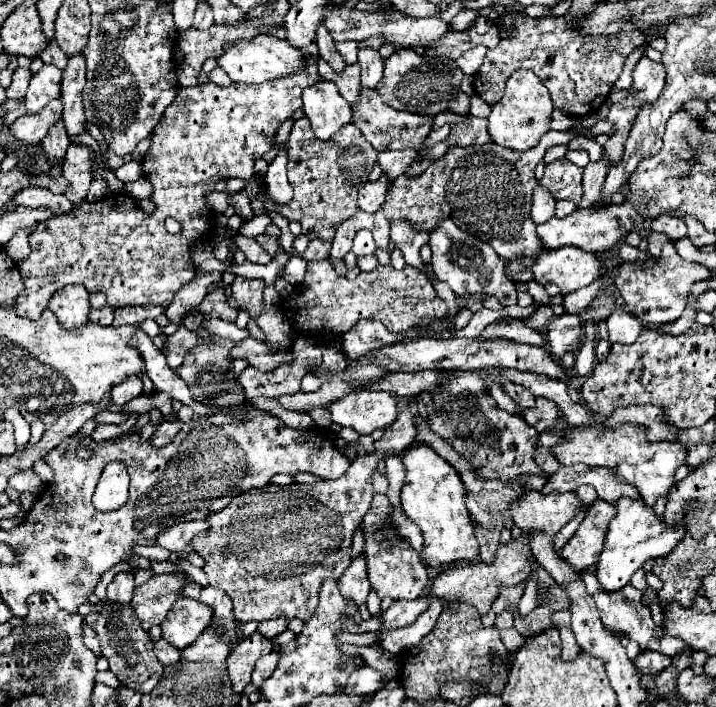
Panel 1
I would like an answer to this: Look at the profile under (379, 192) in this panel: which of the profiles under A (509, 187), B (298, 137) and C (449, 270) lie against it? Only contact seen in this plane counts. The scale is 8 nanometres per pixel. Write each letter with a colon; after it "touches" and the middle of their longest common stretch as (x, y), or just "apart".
A: touches (385, 197)
B: touches (358, 193)
C: apart

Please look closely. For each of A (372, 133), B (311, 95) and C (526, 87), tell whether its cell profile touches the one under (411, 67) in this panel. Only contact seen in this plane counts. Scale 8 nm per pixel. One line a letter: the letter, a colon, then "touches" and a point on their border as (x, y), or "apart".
A: touches (400, 110)
B: apart
C: apart

